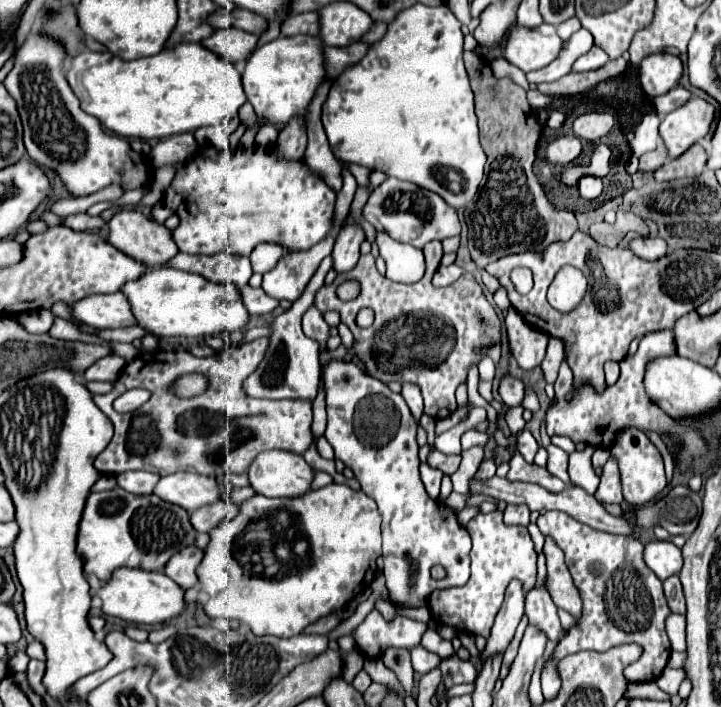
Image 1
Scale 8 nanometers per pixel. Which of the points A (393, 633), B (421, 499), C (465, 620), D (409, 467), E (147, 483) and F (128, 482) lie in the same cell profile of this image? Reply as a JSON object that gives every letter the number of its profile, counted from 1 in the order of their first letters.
{"A":1,"B":2,"C":3,"D":2,"E":4,"F":4}

